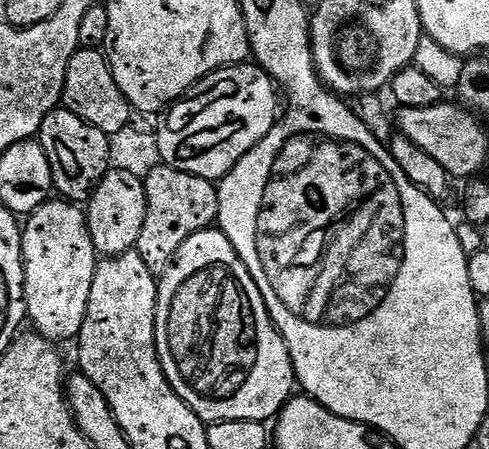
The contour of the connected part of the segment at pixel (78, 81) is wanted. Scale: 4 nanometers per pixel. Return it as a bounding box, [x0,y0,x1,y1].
[62,48,134,135]

